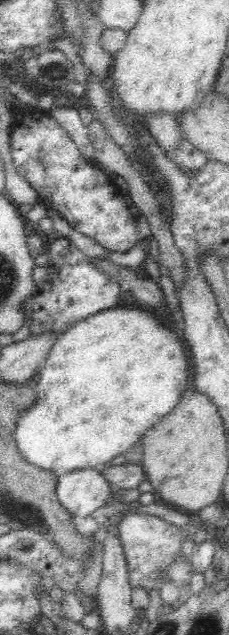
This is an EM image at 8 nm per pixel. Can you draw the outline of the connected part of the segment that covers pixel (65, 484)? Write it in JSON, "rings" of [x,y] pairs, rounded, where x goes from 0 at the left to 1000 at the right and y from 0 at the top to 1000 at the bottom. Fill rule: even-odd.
{"rings":[[[432,739],[328,740],[253,754],[240,780],[323,817],[367,817],[476,791],[485,769]]]}

